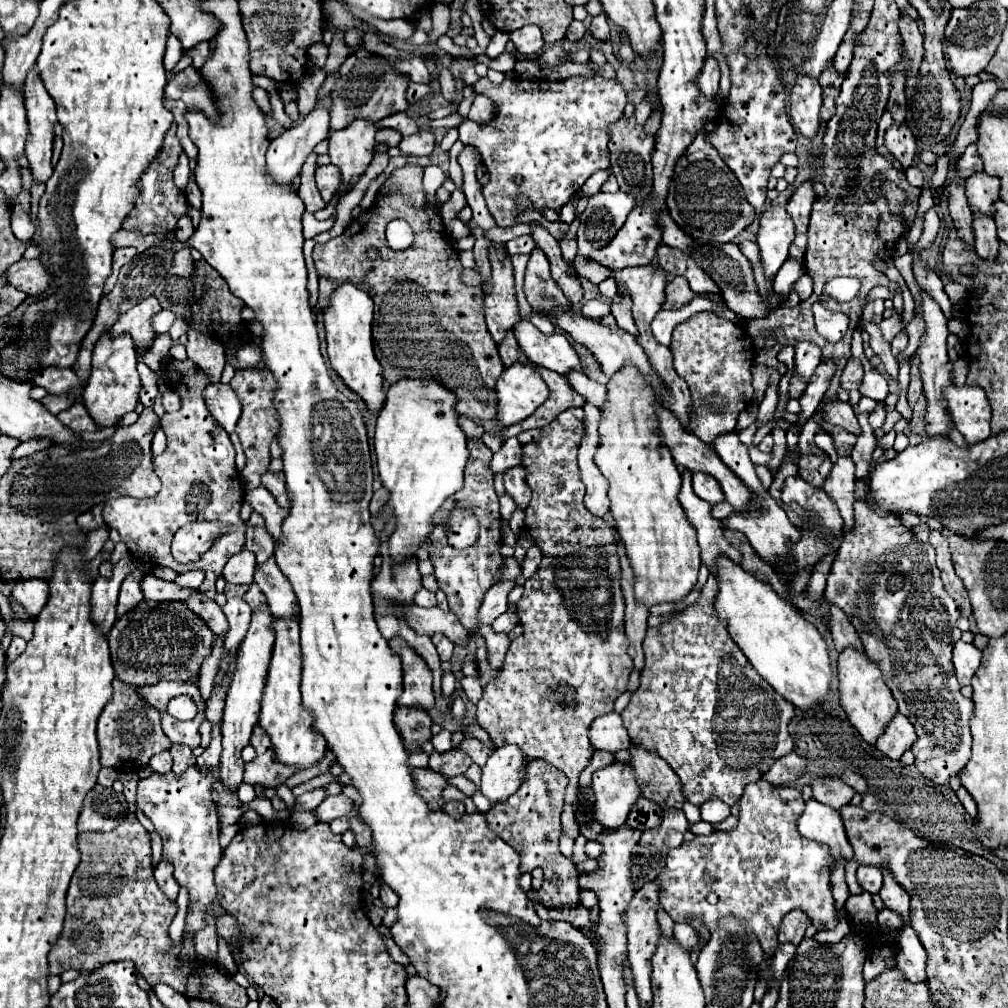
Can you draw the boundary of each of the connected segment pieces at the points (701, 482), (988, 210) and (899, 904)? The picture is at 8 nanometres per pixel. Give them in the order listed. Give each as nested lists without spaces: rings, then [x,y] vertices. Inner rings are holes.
[[[692,473],[692,485],[694,485],[694,491],[700,499],[708,501],[710,505],[716,505],[720,501],[724,501],[724,493],[718,485],[718,481],[708,475],[708,473]]]
[[[986,171],[972,173],[966,179],[966,197],[972,211],[982,211],[986,215],[994,213],[992,203],[1000,197],[1000,179],[988,175]]]
[[[888,865],[882,867],[884,871],[884,885],[880,889],[880,897],[884,901],[884,905],[896,913],[900,913],[904,917],[904,925],[908,925],[908,909],[910,909],[910,895],[904,891],[904,887],[900,887],[900,883],[896,883],[894,875],[888,871]]]

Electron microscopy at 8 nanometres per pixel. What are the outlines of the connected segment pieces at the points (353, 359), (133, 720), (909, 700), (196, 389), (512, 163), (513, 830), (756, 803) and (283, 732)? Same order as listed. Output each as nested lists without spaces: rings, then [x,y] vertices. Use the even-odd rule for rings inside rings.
[[[346,281],[338,285],[330,295],[330,305],[324,309],[324,327],[326,327],[326,343],[328,357],[332,369],[344,379],[344,383],[356,391],[368,405],[368,409],[378,411],[384,401],[382,391],[382,367],[374,357],[372,347],[372,313],[374,303],[366,291]]]
[[[114,679],[112,687],[114,687],[114,695],[106,703],[98,719],[98,743],[102,755],[100,763],[102,767],[120,767],[124,765],[124,759],[118,755],[128,755],[128,763],[132,767],[144,767],[150,763],[152,755],[162,753],[172,745],[162,731],[160,711],[148,705],[148,701],[140,699],[136,687],[128,687],[128,683],[120,683],[120,679]],[[136,757],[140,757],[140,763],[136,763]]]
[[[856,501],[854,527],[842,537],[828,575],[824,599],[838,605],[848,615],[862,639],[866,655],[880,665],[886,685],[898,701],[898,711],[916,727],[918,739],[912,745],[912,753],[916,757],[918,771],[936,785],[946,785],[948,777],[952,773],[960,773],[970,759],[970,719],[974,713],[974,703],[972,699],[962,697],[954,673],[952,647],[962,635],[956,625],[960,607],[942,587],[932,545],[918,541],[912,529],[904,527],[896,515],[882,515],[872,503]]]
[[[168,359],[164,365],[166,379],[170,387],[180,395],[182,407],[176,413],[166,413],[160,421],[168,445],[162,455],[154,457],[154,471],[162,481],[158,495],[150,499],[136,497],[116,497],[104,503],[104,523],[118,529],[120,539],[128,545],[130,555],[140,563],[170,567],[178,573],[202,569],[206,579],[200,587],[210,599],[216,597],[216,579],[222,573],[226,561],[244,547],[246,521],[240,517],[242,507],[242,487],[238,481],[238,471],[234,465],[234,447],[228,433],[216,423],[212,413],[208,413],[204,403],[204,389],[212,383],[210,375],[200,369],[192,359]],[[194,521],[220,521],[228,525],[228,531],[216,539],[216,543],[190,565],[180,565],[172,553],[170,543],[178,527]]]
[[[600,75],[592,79],[572,77],[564,81],[514,81],[504,79],[500,85],[490,83],[488,77],[480,77],[474,85],[470,85],[474,93],[482,93],[492,99],[496,113],[490,123],[480,125],[476,121],[466,119],[460,129],[460,141],[464,145],[474,145],[482,155],[482,161],[490,173],[490,181],[482,187],[486,205],[498,227],[514,225],[514,217],[520,209],[514,205],[514,195],[524,193],[534,203],[534,209],[554,209],[560,207],[584,185],[584,181],[596,169],[610,167],[610,151],[608,151],[608,127],[622,119],[622,111],[626,105],[626,91],[618,81],[604,79]],[[516,177],[522,177],[522,185],[516,185]]]
[[[530,761],[526,767],[526,777],[520,789],[504,803],[496,803],[488,813],[486,821],[500,835],[506,843],[510,843],[516,853],[520,855],[520,869],[522,873],[530,873],[536,867],[544,869],[544,885],[538,889],[538,901],[544,907],[560,907],[580,903],[580,873],[576,871],[574,863],[566,859],[558,849],[558,839],[562,835],[562,809],[564,809],[564,795],[568,787],[568,777],[544,763],[544,761]]]
[[[756,781],[744,789],[740,799],[740,823],[732,831],[716,831],[710,837],[696,837],[694,841],[684,841],[680,847],[672,849],[666,857],[666,865],[654,883],[660,885],[660,905],[676,923],[688,923],[692,919],[700,919],[708,933],[716,931],[720,919],[734,915],[742,921],[752,935],[758,939],[762,949],[776,947],[776,929],[778,919],[782,919],[792,909],[802,909],[818,931],[836,929],[838,921],[846,917],[844,909],[836,907],[832,897],[832,881],[830,873],[834,859],[822,843],[804,839],[796,826],[797,818],[804,810],[802,793],[794,787],[774,787],[766,781]],[[708,893],[716,893],[718,901],[708,903]]]
[[[274,619],[272,623],[276,631],[276,643],[272,651],[272,661],[268,669],[266,689],[262,697],[262,711],[260,711],[260,727],[268,733],[276,759],[284,765],[296,767],[296,769],[312,769],[318,765],[318,761],[326,753],[326,741],[314,733],[312,727],[312,715],[302,707],[300,699],[300,641],[298,641],[298,623],[288,619]]]

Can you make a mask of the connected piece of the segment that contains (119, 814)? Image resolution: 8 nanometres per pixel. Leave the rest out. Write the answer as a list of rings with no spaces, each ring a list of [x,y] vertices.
[[[96,785],[88,791],[78,817],[78,831],[112,831],[128,815],[128,803],[122,793]]]

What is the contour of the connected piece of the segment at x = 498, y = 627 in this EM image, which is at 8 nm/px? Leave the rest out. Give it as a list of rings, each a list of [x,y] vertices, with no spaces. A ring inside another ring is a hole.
[[[508,609],[506,615],[500,615],[500,617],[492,623],[492,629],[494,629],[496,633],[508,633],[508,631],[512,631],[512,629],[516,627],[516,623],[518,623],[518,619],[516,619],[516,617],[510,617],[510,609]]]

